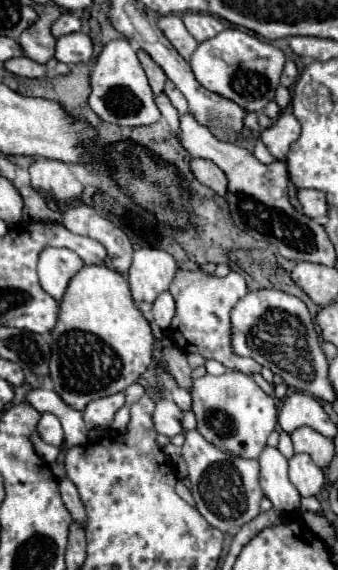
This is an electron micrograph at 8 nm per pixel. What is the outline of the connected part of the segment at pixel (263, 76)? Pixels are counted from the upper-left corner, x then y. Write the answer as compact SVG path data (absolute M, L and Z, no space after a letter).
M226 28L222 34L202 42L190 58L190 68L196 80L210 92L220 94L250 112L262 112L262 108L274 100L280 76L284 70L284 52L268 42L258 40L250 32L238 28Z

